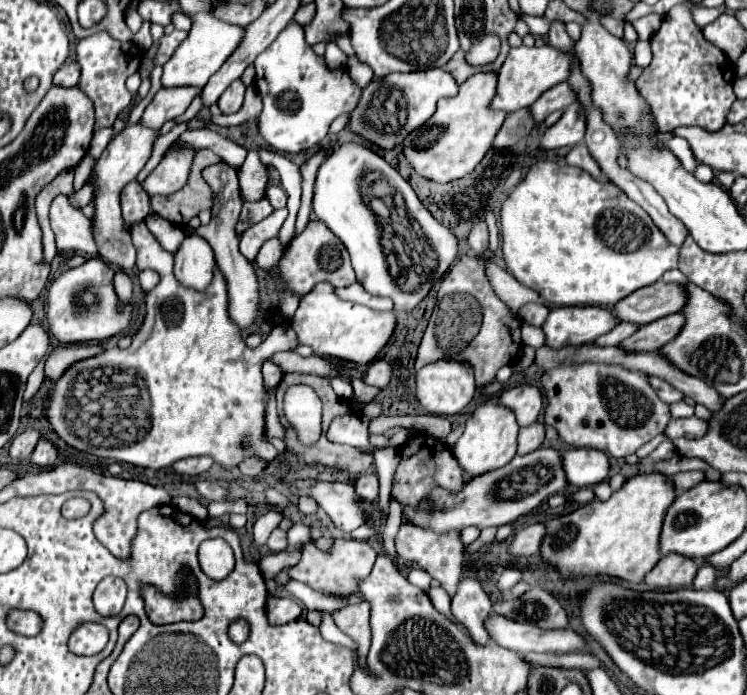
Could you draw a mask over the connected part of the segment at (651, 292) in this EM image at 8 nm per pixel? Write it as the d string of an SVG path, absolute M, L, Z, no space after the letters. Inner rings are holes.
M654 283L642 287L614 305L618 323L628 321L634 325L646 325L660 317L678 313L686 305L686 291L674 283Z

